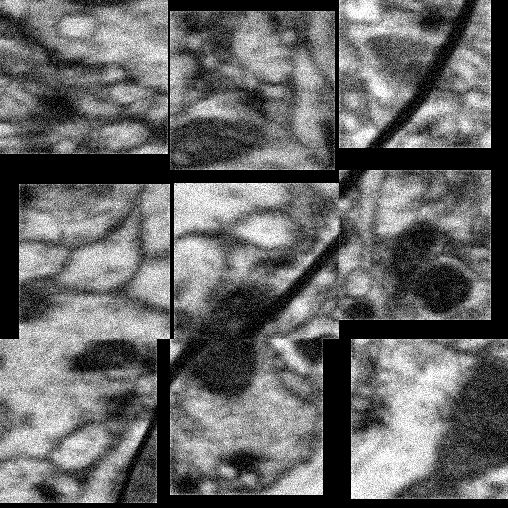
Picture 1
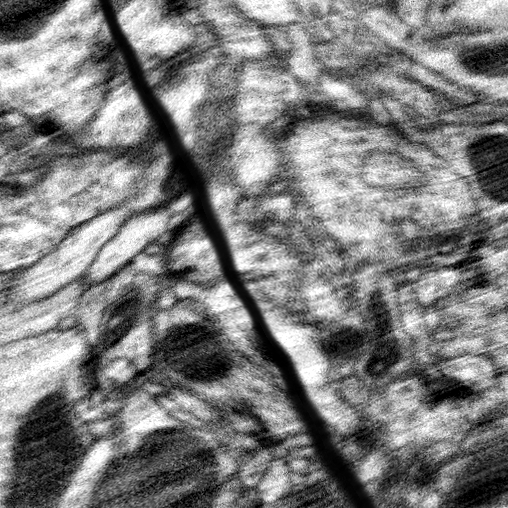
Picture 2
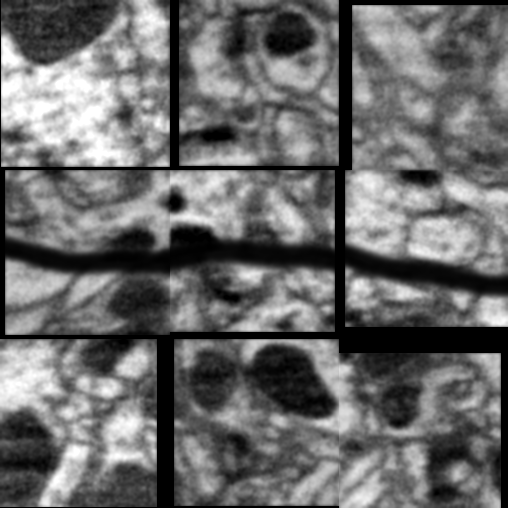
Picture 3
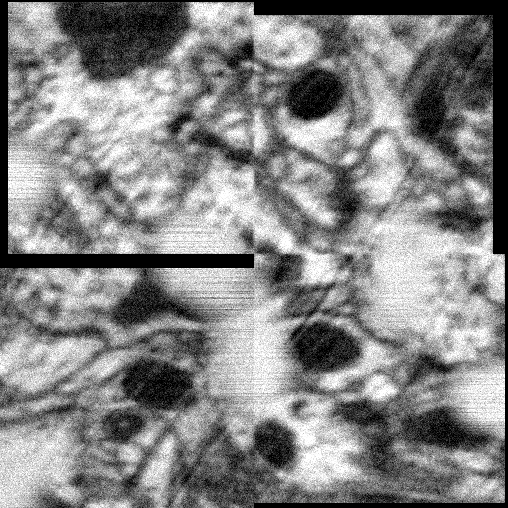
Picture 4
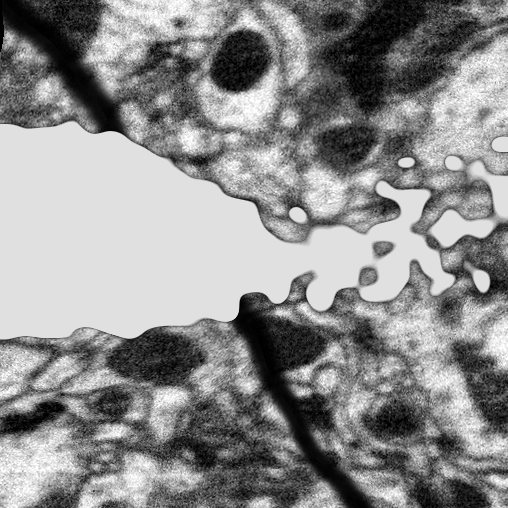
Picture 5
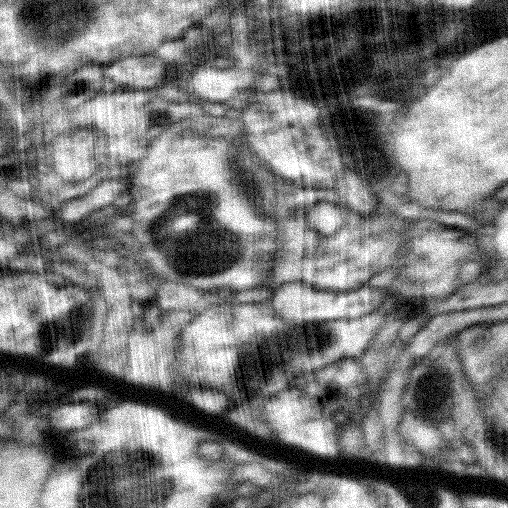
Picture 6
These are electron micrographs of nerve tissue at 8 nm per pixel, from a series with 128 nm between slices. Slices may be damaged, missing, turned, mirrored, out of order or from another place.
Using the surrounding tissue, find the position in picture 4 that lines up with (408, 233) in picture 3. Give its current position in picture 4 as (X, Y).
(453, 259)

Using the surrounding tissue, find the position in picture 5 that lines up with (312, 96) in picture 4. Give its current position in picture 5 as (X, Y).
(244, 64)

